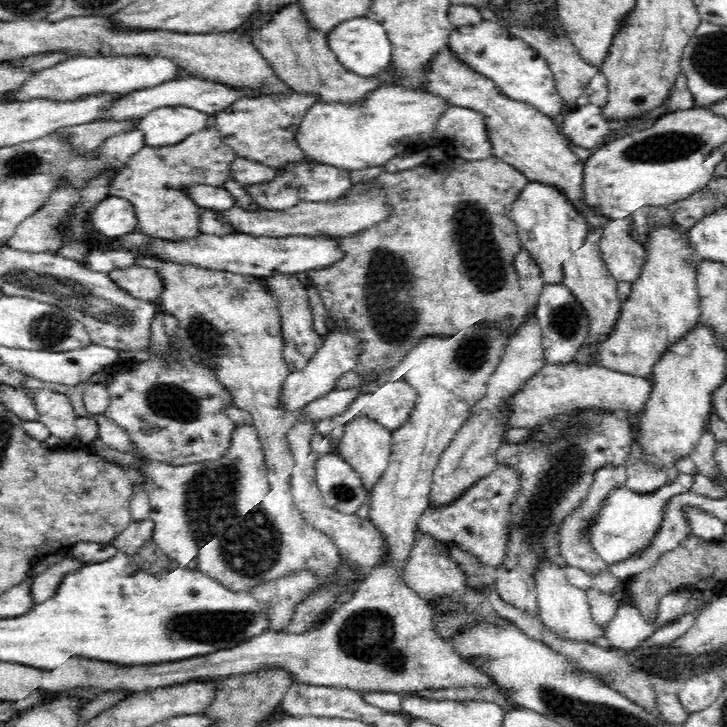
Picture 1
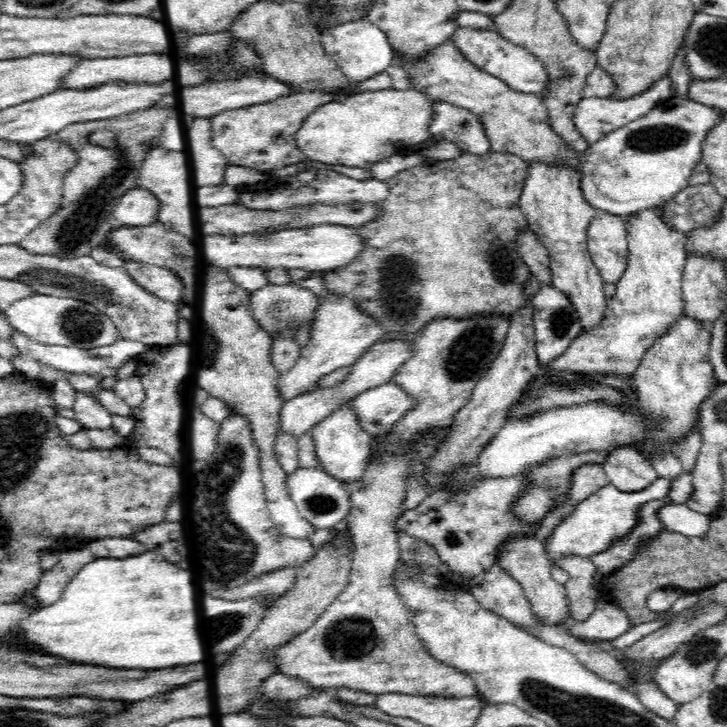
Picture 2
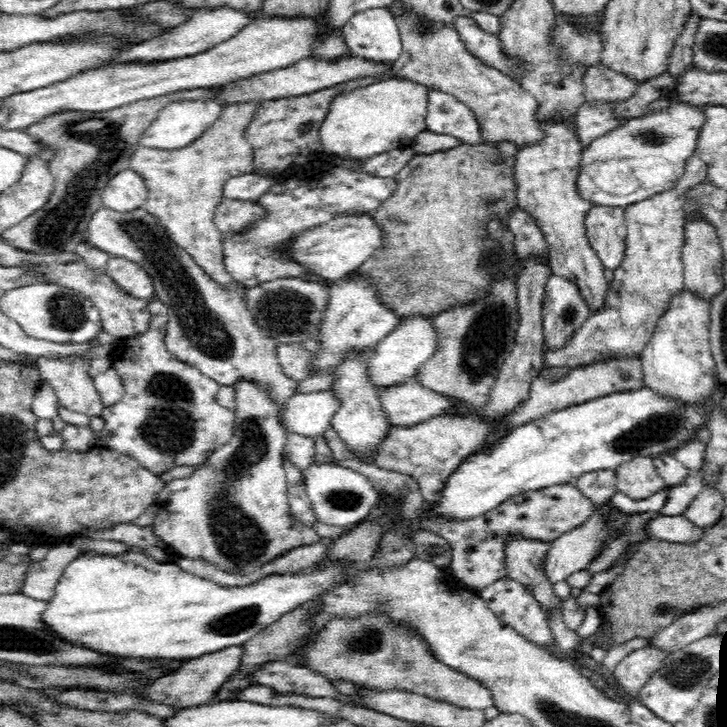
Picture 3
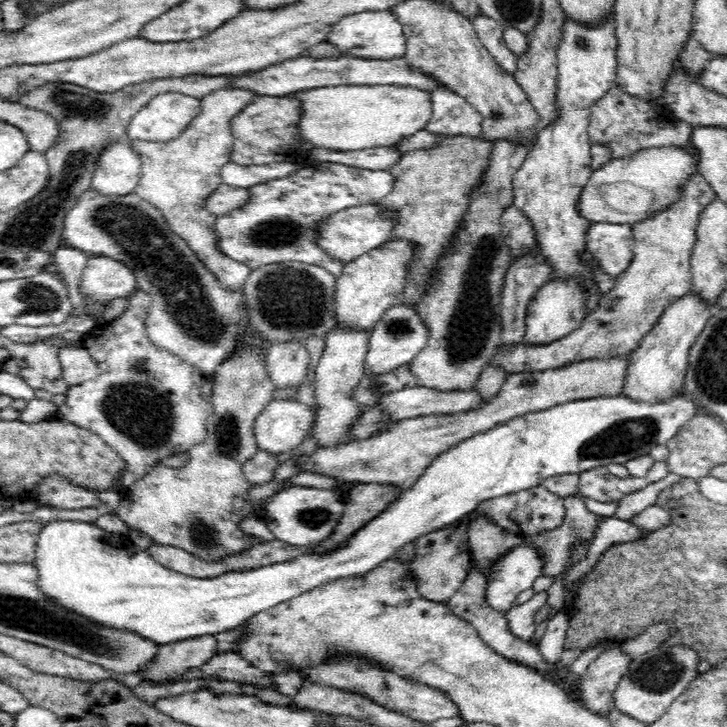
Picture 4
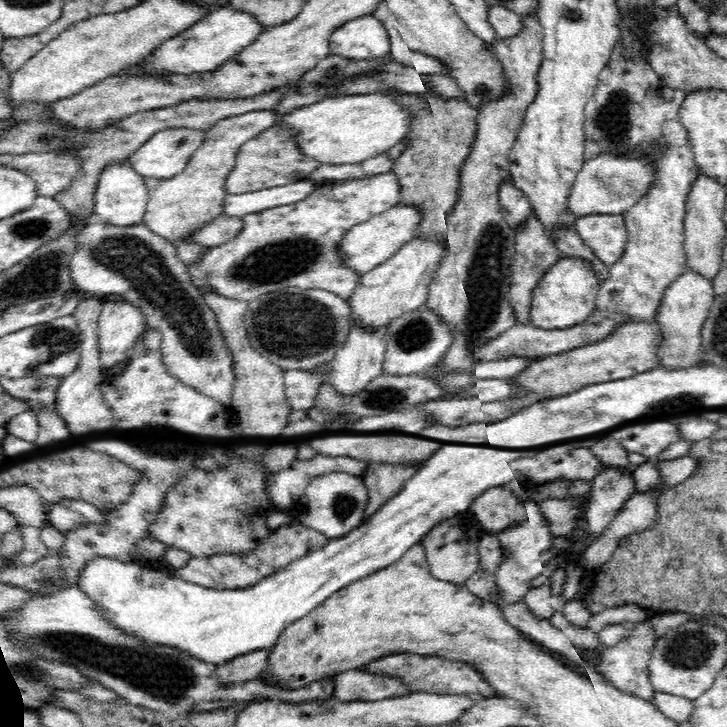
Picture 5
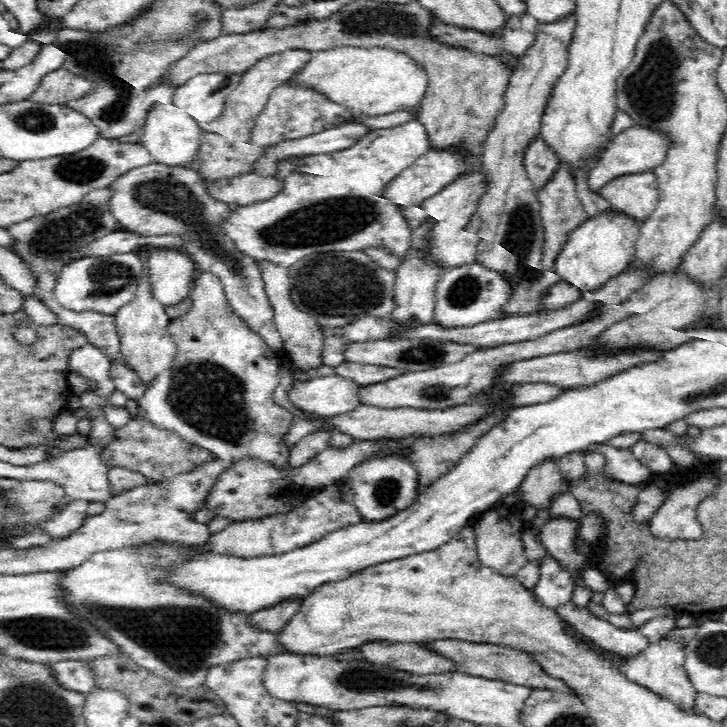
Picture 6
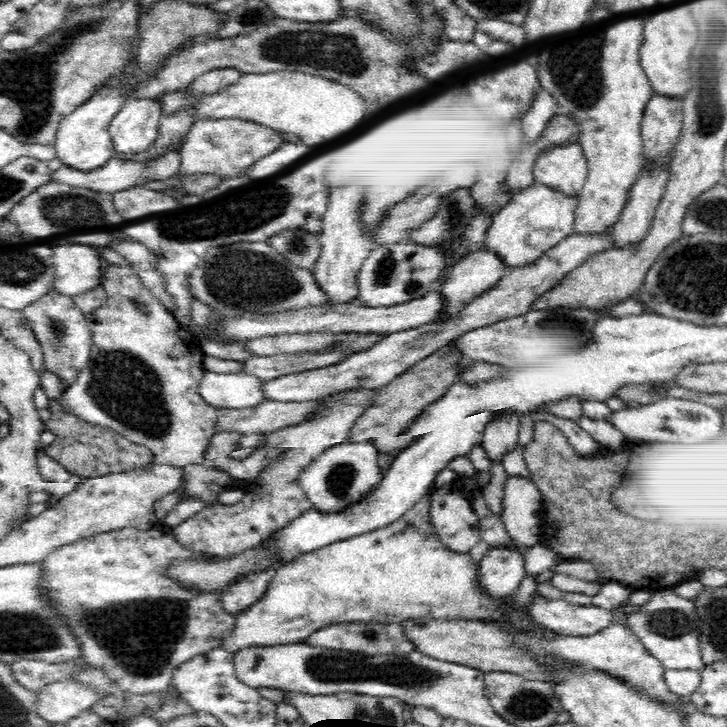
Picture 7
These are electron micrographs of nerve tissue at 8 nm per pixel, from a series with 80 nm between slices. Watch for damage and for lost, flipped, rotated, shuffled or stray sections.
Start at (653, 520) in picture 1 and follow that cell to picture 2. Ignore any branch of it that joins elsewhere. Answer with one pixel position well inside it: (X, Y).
(611, 513)

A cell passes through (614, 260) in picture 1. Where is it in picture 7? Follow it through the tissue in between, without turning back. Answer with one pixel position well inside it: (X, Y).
(566, 168)

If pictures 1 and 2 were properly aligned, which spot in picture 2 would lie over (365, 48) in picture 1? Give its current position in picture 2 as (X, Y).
(365, 55)

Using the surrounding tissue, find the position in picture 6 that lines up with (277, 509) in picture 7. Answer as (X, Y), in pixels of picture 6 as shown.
(322, 520)

